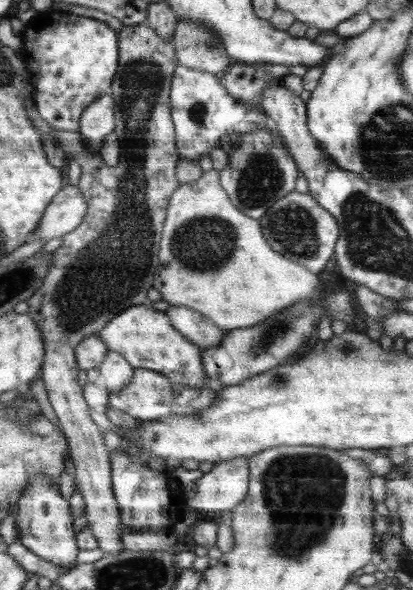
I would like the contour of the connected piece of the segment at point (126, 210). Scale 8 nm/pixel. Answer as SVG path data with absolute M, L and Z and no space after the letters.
M146 23L123 26L118 34L119 61L117 73L110 89L114 98L114 133L121 146L119 162L108 168L102 159L86 163L86 149L76 147L76 161L80 163L81 177L77 185L88 205L82 223L70 233L62 236L58 249L52 253L52 262L44 276L42 286L27 300L28 315L34 319L42 333L44 359L40 376L48 393L52 409L60 419L74 462L77 489L81 493L86 509L87 526L97 542L97 548L105 555L120 555L126 551L121 538L120 510L111 481L111 459L106 449L103 433L89 415L90 407L85 403L82 387L78 383L78 365L74 355L75 347L84 338L95 335L110 319L132 306L145 304L148 290L153 287L158 271L158 245L162 235L162 225L166 219L169 200L181 183L176 179L176 167L182 157L175 144L175 131L171 117L170 92L174 70L178 64L174 43L162 39Z

